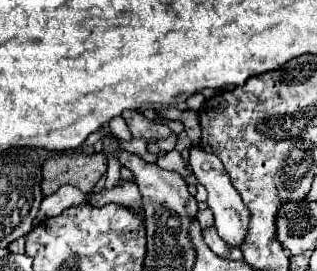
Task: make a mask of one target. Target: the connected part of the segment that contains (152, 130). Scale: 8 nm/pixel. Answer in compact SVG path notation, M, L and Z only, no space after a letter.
M130 110L130 112L124 112L122 118L126 120L130 132L134 138L146 138L146 140L158 140L158 138L166 138L171 130L166 124L158 124L158 122L152 122L148 120L146 116Z

